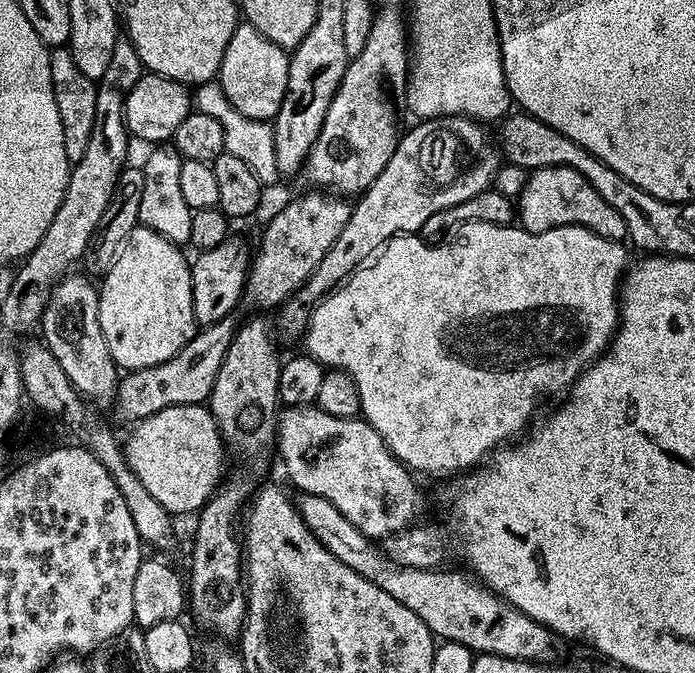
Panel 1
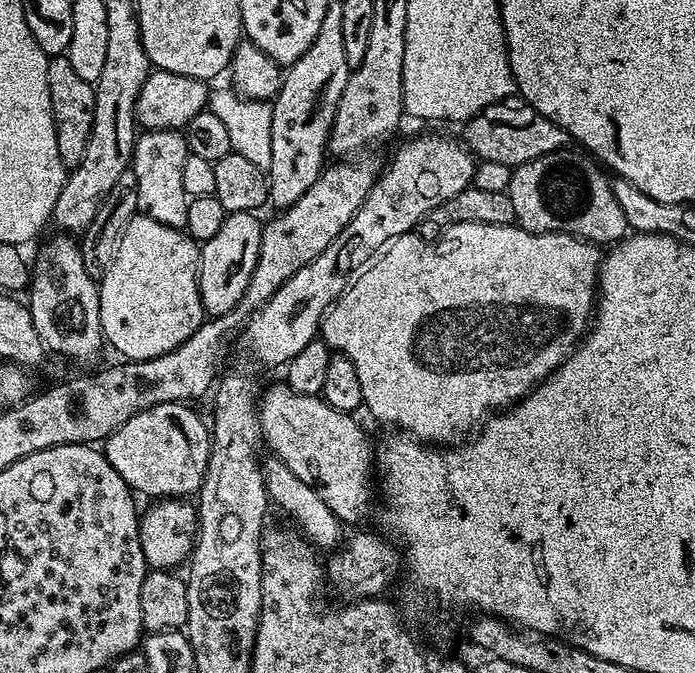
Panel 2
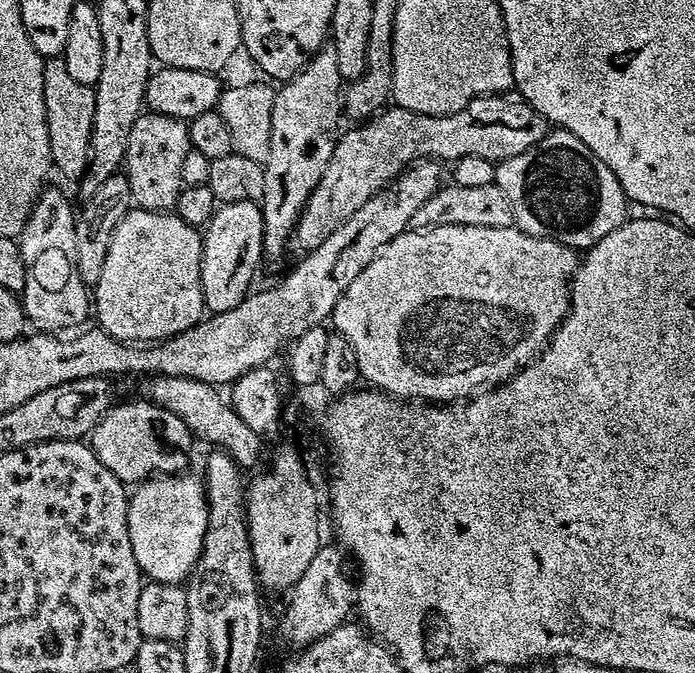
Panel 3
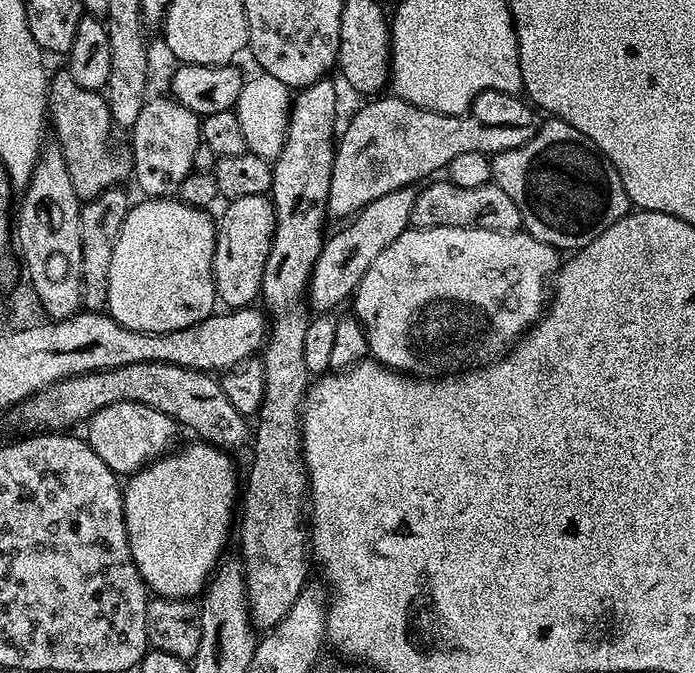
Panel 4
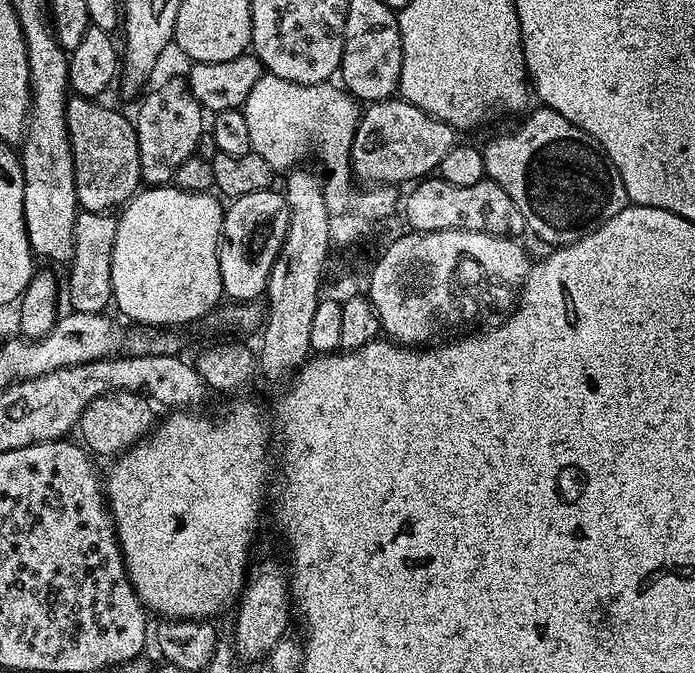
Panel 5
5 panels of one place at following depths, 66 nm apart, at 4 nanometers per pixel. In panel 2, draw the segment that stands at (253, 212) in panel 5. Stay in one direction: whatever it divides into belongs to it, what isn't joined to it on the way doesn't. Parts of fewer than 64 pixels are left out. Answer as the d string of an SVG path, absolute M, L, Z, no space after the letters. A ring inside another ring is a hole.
M229 212L218 234L199 245L200 267L196 280L200 283L200 301L209 317L221 316L226 314L226 310L234 310L242 294L246 294L250 274L254 274L254 266L260 257L262 224L256 218L251 212Z

